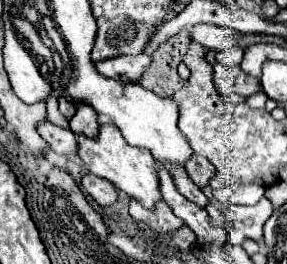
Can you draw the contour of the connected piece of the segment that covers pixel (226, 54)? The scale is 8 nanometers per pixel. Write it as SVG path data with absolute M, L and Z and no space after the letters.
M232 47L228 51L220 51L216 55L216 61L222 61L224 65L238 65L242 61L242 49L240 47Z

